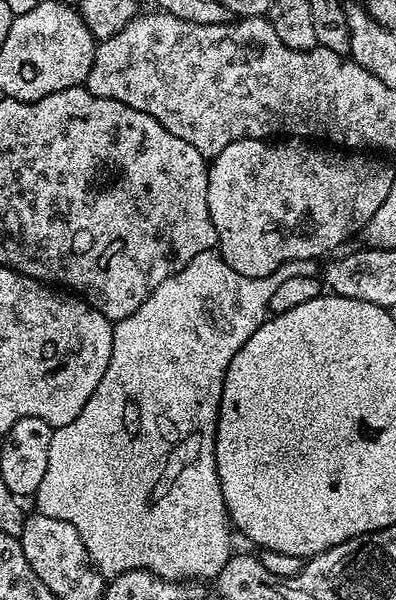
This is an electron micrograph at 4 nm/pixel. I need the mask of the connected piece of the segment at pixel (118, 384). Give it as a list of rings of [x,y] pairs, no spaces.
[[[216,248],[203,251],[199,255],[195,255],[195,259],[191,259],[191,263],[187,263],[187,267],[180,269],[175,275],[171,275],[167,279],[163,279],[163,283],[159,283],[159,287],[155,287],[155,291],[149,293],[149,298],[145,300],[140,307],[131,315],[124,317],[122,321],[116,322],[113,327],[113,346],[111,347],[111,363],[107,363],[107,371],[103,371],[103,379],[99,379],[99,387],[95,387],[95,391],[91,395],[91,399],[87,399],[87,403],[83,407],[83,411],[79,411],[79,415],[75,415],[75,419],[71,419],[71,423],[67,423],[63,427],[53,430],[53,438],[51,439],[51,451],[47,455],[47,471],[43,475],[43,483],[39,483],[35,494],[36,512],[43,515],[51,515],[55,519],[63,519],[63,523],[71,523],[71,527],[75,527],[75,531],[79,531],[79,539],[83,539],[83,547],[87,551],[89,560],[102,577],[112,579],[126,573],[127,571],[135,571],[136,569],[146,569],[148,573],[154,573],[157,577],[162,577],[168,581],[180,581],[189,583],[194,579],[205,579],[201,577],[216,578],[218,571],[222,569],[229,561],[231,554],[234,552],[233,541],[229,538],[231,534],[231,522],[229,520],[229,512],[223,503],[223,491],[219,487],[219,475],[217,474],[217,464],[215,463],[215,451],[213,450],[213,439],[217,432],[217,412],[221,406],[221,392],[223,391],[223,379],[227,367],[231,363],[231,359],[235,359],[235,351],[239,351],[239,347],[243,347],[243,343],[247,343],[247,339],[251,339],[254,331],[270,316],[269,304],[271,303],[271,294],[279,287],[279,283],[283,283],[283,279],[291,279],[294,276],[293,261],[288,261],[280,265],[277,270],[266,277],[248,277],[247,275],[239,275],[239,271],[235,271],[230,265],[221,258],[220,252]]]

